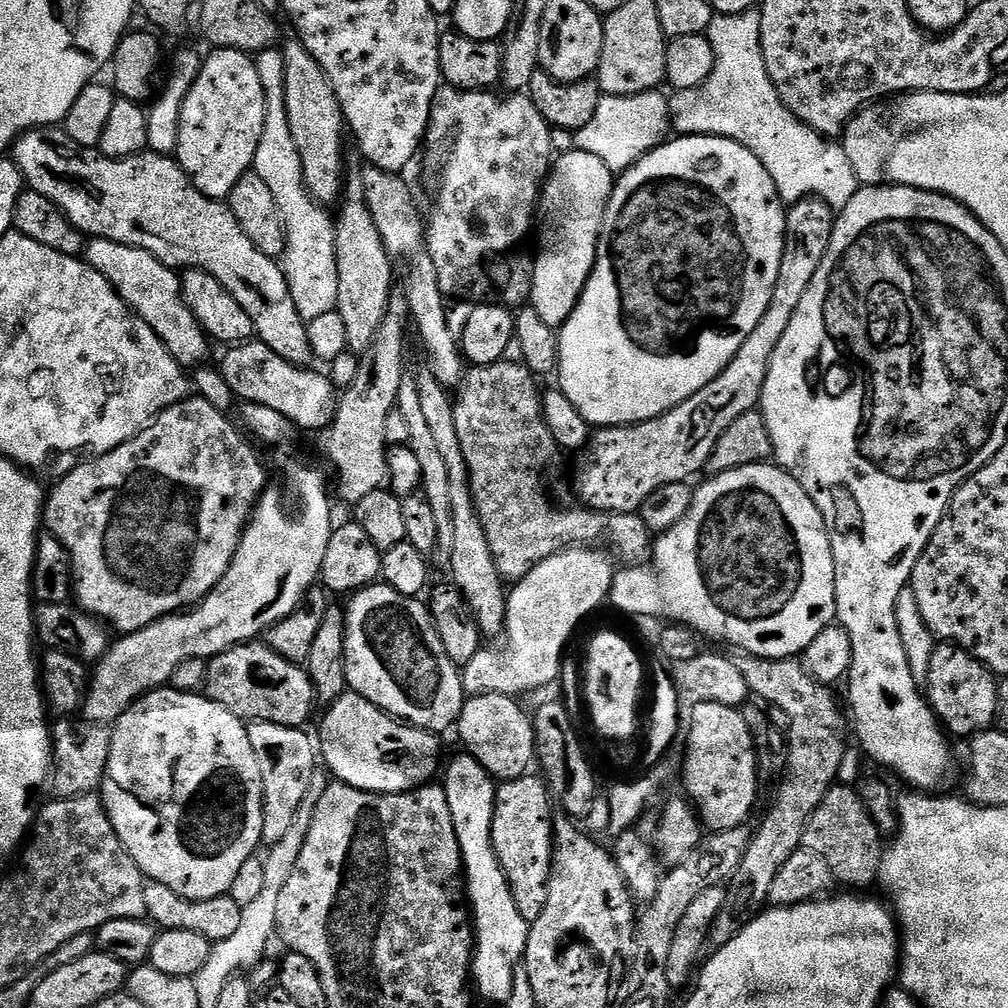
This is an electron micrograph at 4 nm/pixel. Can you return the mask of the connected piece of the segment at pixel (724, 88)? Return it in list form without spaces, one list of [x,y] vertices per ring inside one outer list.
[[[759,11],[730,14],[729,16],[713,15],[706,33],[710,46],[714,46],[714,70],[702,86],[694,90],[673,91],[670,96],[670,128],[680,136],[721,136],[727,140],[746,146],[766,166],[780,199],[791,206],[808,196],[825,200],[834,210],[839,210],[854,198],[858,181],[846,150],[839,143],[818,135],[813,128],[808,128],[784,105],[770,74],[766,74],[766,62],[762,58],[760,45]]]

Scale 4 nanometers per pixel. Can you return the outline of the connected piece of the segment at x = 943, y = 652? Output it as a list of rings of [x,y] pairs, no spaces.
[[[947,642],[937,643],[926,677],[926,699],[937,720],[953,737],[971,738],[977,732],[989,731],[998,720],[999,693],[997,677],[982,661],[971,656],[965,648]]]

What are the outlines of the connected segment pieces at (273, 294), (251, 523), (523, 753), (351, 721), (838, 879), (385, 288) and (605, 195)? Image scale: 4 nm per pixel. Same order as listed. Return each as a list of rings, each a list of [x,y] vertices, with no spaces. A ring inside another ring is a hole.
[[[53,126],[50,128],[33,128],[32,131],[24,133],[12,145],[10,156],[20,168],[20,174],[24,178],[25,185],[31,191],[42,194],[42,198],[49,200],[78,231],[84,233],[85,237],[113,240],[119,244],[141,248],[150,254],[154,254],[154,258],[158,258],[158,262],[162,262],[170,269],[187,270],[197,268],[214,278],[218,278],[218,282],[222,282],[222,286],[234,298],[234,302],[238,302],[238,306],[242,306],[242,310],[246,310],[246,314],[250,316],[255,339],[261,340],[266,346],[270,346],[270,350],[274,350],[274,354],[278,354],[278,358],[282,358],[286,362],[299,366],[308,366],[313,363],[314,357],[310,350],[308,325],[298,314],[298,306],[294,306],[294,298],[290,298],[290,286],[284,277],[283,267],[273,257],[262,254],[262,250],[258,250],[258,246],[254,246],[254,242],[250,242],[250,238],[246,238],[246,233],[243,232],[242,226],[238,226],[238,218],[234,218],[234,214],[228,209],[227,203],[212,200],[209,196],[202,195],[192,185],[188,175],[180,169],[180,165],[176,163],[171,155],[145,150],[139,156],[128,156],[124,160],[112,160],[109,156],[101,156],[99,151],[78,146],[78,142],[74,142],[70,137],[65,136],[59,127]]]
[[[284,460],[280,464],[280,476],[284,479],[284,488],[279,488],[278,485],[269,483],[264,491],[260,494],[260,499],[256,501],[255,508],[252,509],[252,514],[248,518],[248,524],[244,528],[243,534],[240,535],[240,541],[236,546],[236,553],[234,554],[230,566],[226,570],[226,574],[222,574],[222,578],[215,586],[208,591],[204,599],[199,604],[187,609],[181,610],[170,616],[163,616],[160,620],[155,620],[150,626],[146,626],[137,632],[130,632],[119,637],[120,641],[113,643],[105,652],[101,660],[95,661],[94,671],[91,673],[88,690],[84,693],[84,703],[82,705],[83,719],[94,722],[95,724],[102,724],[111,726],[120,719],[120,715],[124,713],[134,701],[140,699],[141,696],[146,695],[147,692],[155,692],[158,688],[163,688],[171,681],[174,670],[178,670],[178,666],[182,662],[186,662],[190,658],[198,658],[199,660],[209,661],[213,656],[217,656],[220,652],[225,652],[228,648],[233,648],[235,644],[246,644],[257,639],[259,634],[267,633],[268,629],[286,618],[293,610],[300,607],[301,600],[304,599],[306,593],[320,580],[320,567],[322,566],[322,558],[326,558],[326,542],[330,542],[330,534],[334,527],[332,521],[332,504],[328,501],[328,488],[330,492],[330,484],[324,481],[324,476],[316,468],[311,468],[308,464],[303,464],[300,460]],[[296,496],[296,516],[291,516],[287,512],[288,500],[294,499]]]
[[[501,693],[469,695],[465,699],[458,729],[460,740],[465,744],[467,755],[473,756],[488,771],[488,775],[500,782],[517,780],[529,771],[532,759],[537,759],[536,729],[531,715],[516,705],[517,701]]]
[[[345,691],[343,696],[327,705],[325,712],[328,713],[320,724],[318,752],[323,767],[339,783],[361,788],[363,792],[410,792],[421,787],[435,770],[440,744],[433,733],[389,716],[356,692]]]
[[[833,786],[822,798],[818,810],[810,818],[804,831],[803,847],[808,848],[826,866],[830,866],[830,874],[837,885],[849,884],[849,889],[864,890],[867,884],[875,885],[880,874],[880,863],[884,857],[885,841],[880,828],[870,818],[864,800],[859,791],[853,788]]]
[[[359,171],[347,173],[342,189],[342,199],[339,201],[340,217],[335,217],[336,225],[336,307],[335,311],[342,318],[346,330],[346,342],[348,351],[353,354],[363,354],[374,342],[374,334],[378,332],[378,326],[382,324],[388,299],[392,296],[392,267],[394,262],[384,249],[378,228],[374,226],[374,220],[370,218],[370,210],[364,202],[364,178]]]
[[[573,150],[555,157],[538,201],[539,215],[544,215],[540,253],[530,264],[530,306],[538,310],[546,326],[557,330],[563,328],[584,292],[596,261],[600,227],[608,200],[612,197],[613,183],[614,173],[608,169],[606,162],[602,162],[602,158],[594,158],[594,154]]]

